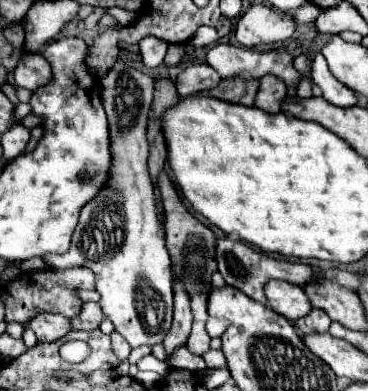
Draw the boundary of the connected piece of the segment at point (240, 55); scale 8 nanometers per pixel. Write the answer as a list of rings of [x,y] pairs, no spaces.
[[[217,44],[207,52],[207,64],[215,68],[221,78],[259,80],[271,74],[287,82],[289,88],[301,82],[301,74],[293,68],[293,58],[285,50],[257,52],[233,44]]]

